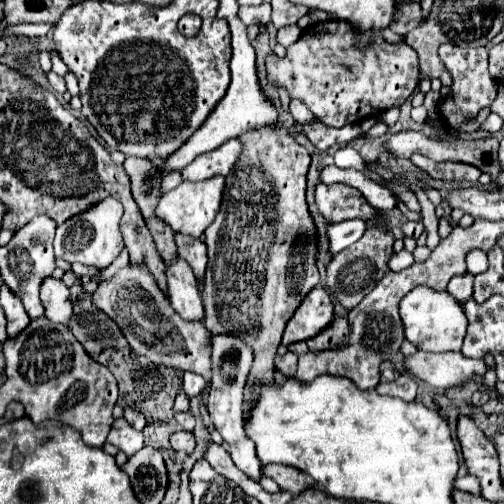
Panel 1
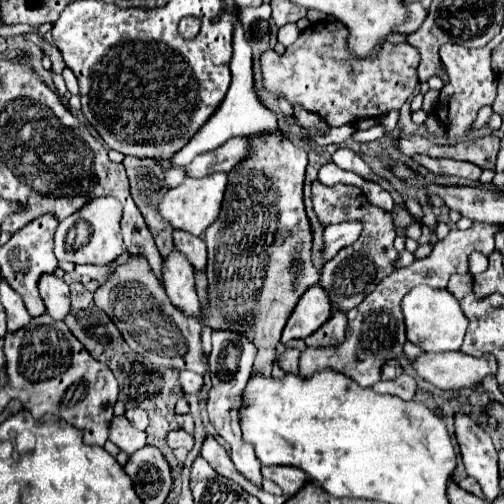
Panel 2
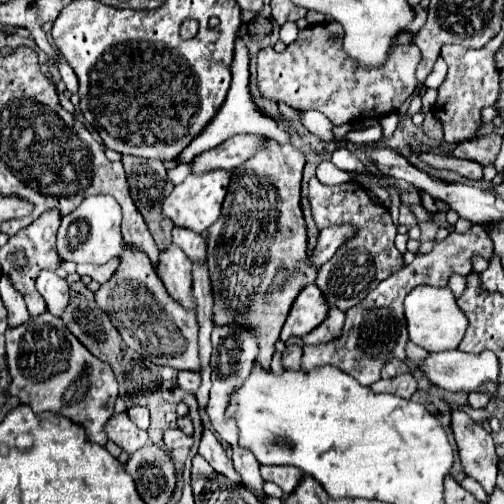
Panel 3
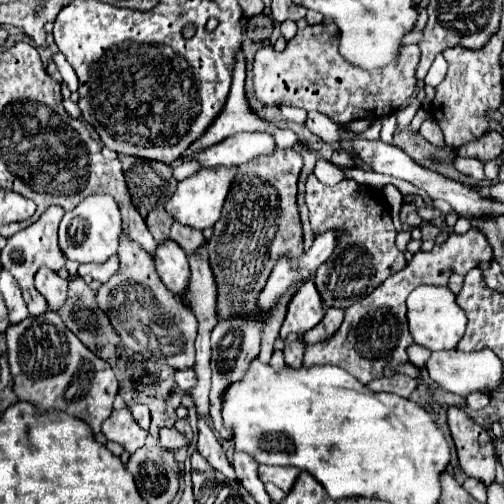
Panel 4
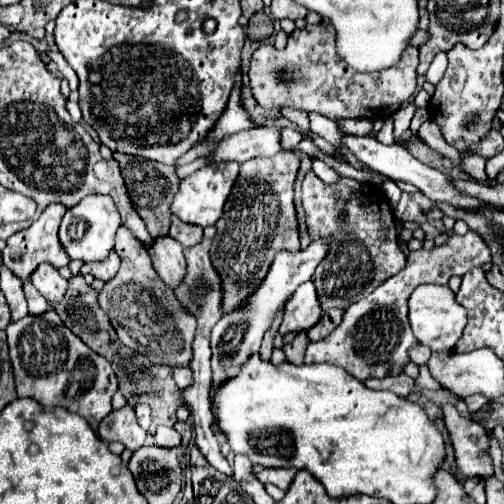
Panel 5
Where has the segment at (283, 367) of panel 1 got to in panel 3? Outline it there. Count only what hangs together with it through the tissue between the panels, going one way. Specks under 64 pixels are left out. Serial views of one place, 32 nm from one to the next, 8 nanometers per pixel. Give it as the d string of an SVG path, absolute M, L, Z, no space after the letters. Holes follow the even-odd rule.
M286 346L286 352L282 352L282 364L286 370L300 370L300 358L302 348L298 346Z

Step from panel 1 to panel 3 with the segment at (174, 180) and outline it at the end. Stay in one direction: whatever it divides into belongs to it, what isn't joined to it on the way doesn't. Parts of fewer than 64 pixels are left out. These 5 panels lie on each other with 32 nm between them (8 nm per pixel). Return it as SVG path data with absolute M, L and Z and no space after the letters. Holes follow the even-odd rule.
M175 161L163 162L165 168L168 170L168 179L178 185L192 173L192 164L176 164Z

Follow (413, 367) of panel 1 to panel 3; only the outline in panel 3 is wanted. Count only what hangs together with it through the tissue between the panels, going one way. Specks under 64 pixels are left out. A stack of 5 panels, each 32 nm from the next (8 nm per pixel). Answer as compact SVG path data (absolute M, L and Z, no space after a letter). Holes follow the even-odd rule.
M448 350L448 352L428 354L428 358L418 364L418 370L434 386L444 388L448 392L474 392L474 390L480 390L480 386L484 386L486 380L496 382L498 372L500 372L500 364L498 364L494 352L482 352L480 356L472 356L472 354L466 354L460 350Z

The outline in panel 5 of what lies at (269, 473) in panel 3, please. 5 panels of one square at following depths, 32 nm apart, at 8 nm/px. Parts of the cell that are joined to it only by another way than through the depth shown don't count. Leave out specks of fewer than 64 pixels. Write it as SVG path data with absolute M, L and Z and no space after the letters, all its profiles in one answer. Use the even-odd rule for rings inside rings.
M256 466L256 476L260 482L272 482L282 490L288 490L288 486L292 484L298 468L266 468L266 466Z

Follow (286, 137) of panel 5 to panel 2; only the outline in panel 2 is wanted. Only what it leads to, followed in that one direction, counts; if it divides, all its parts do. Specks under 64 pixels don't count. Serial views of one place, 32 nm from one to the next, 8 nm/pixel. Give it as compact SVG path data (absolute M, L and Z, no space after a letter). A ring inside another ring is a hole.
M234 22L234 38L232 38L232 48L234 48L234 56L230 60L230 70L232 70L232 82L230 88L224 96L224 100L220 102L220 106L216 108L216 112L208 118L208 122L200 128L200 132L196 132L196 136L190 138L190 142L176 152L176 156L172 156L172 166L188 166L194 156L214 150L218 146L222 146L226 140L234 138L234 136L248 136L252 132L276 132L278 128L278 114L272 112L270 108L266 108L256 90L254 90L254 70L252 70L252 48L248 46L248 38L244 32L244 26L240 22Z

